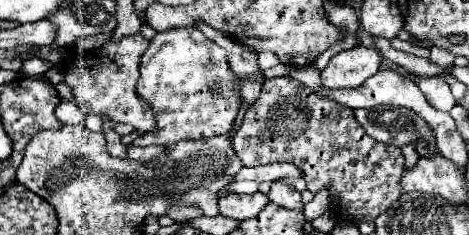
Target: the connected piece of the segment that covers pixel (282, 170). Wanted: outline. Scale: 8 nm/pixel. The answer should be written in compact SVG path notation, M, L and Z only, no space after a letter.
M272 163L272 165L262 165L262 167L242 167L234 181L246 181L246 179L252 179L252 181L258 181L258 183L272 183L280 177L302 177L302 173L294 167L294 165L288 165L288 163Z

